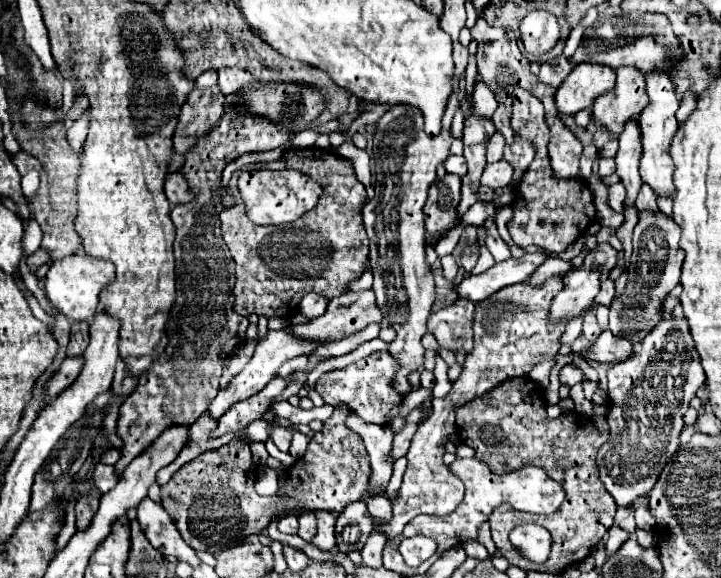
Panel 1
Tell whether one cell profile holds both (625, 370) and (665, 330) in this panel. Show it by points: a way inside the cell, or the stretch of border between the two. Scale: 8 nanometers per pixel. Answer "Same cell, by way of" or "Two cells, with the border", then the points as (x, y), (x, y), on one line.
Same cell, by way of (629, 370), (648, 342)

